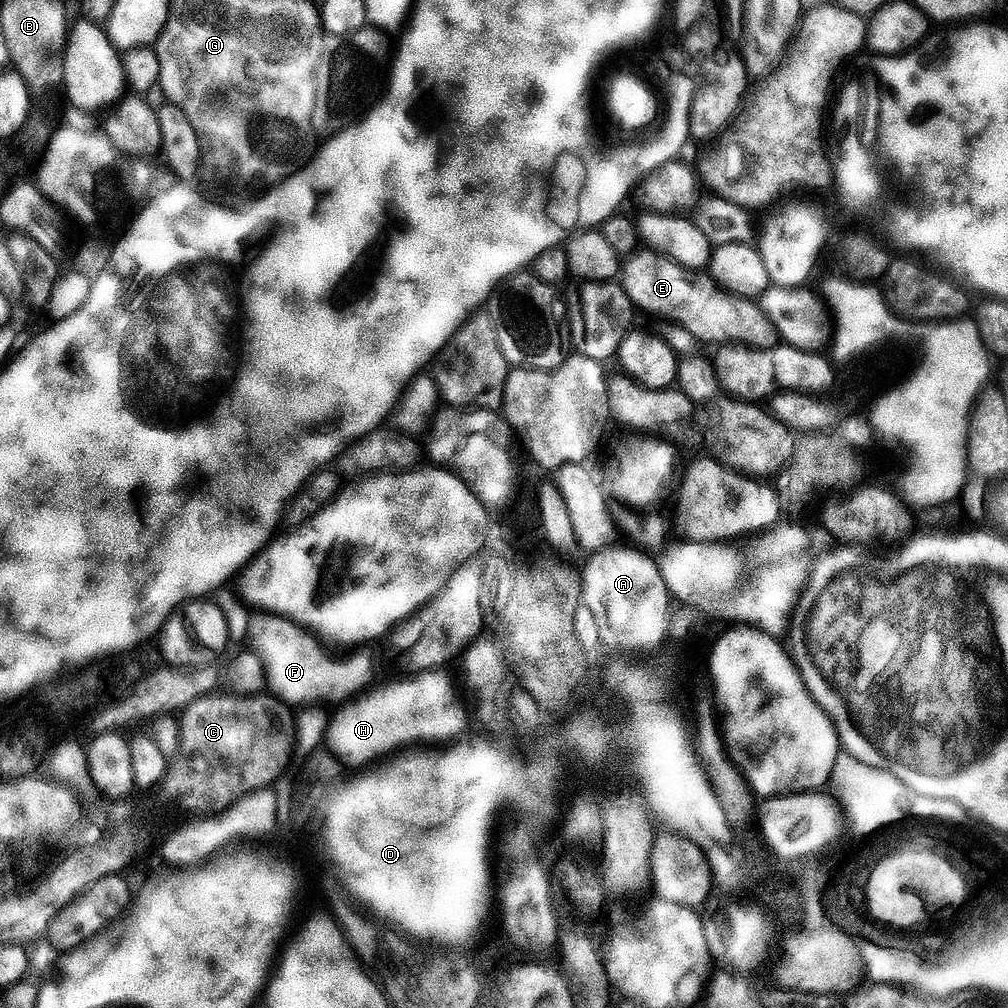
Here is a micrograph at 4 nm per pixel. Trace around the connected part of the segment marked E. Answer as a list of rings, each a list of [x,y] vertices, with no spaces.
[[[651,250],[637,251],[623,261],[618,280],[624,283],[624,292],[636,308],[661,316],[689,332],[696,340],[705,340],[713,346],[739,345],[753,349],[775,348],[778,333],[768,317],[755,303],[740,299],[725,291],[710,275],[692,271]]]

